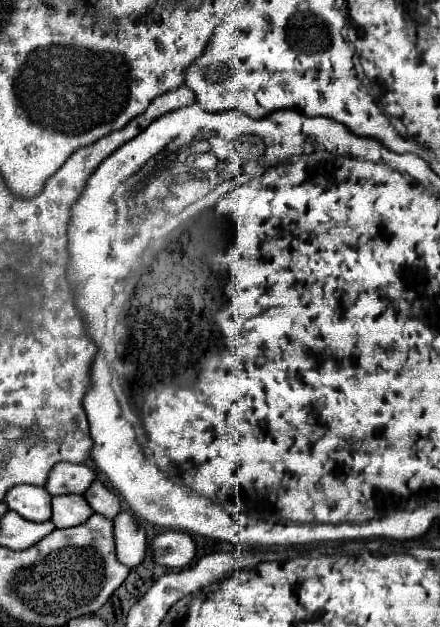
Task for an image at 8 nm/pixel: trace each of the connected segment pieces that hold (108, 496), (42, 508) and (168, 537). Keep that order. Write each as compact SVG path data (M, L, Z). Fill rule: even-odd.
M96 480L96 482L86 490L84 498L86 498L88 504L94 508L94 512L98 512L98 514L102 514L102 516L106 516L106 518L110 518L110 520L114 520L116 514L120 514L120 510L122 510L118 496L116 496L112 490L108 490L100 480Z
M28 484L14 486L6 494L6 504L10 510L32 522L46 522L52 518L52 496L46 488Z
M162 532L152 542L154 562L166 568L184 568L196 556L196 544L186 532Z

